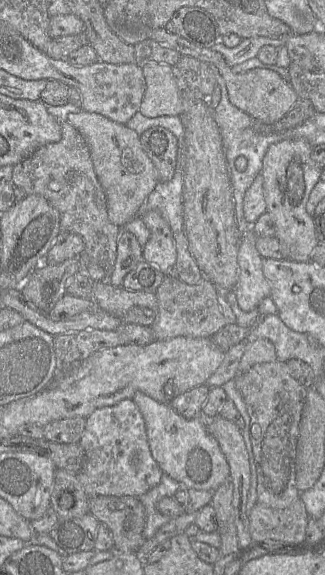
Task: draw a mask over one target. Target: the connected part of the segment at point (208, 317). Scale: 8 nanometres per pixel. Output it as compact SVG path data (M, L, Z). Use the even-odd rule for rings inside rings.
M165 275L155 292L158 315L150 326L155 340L163 341L179 336L211 338L227 325L218 303L218 289L203 277L196 285L188 285L175 275Z

